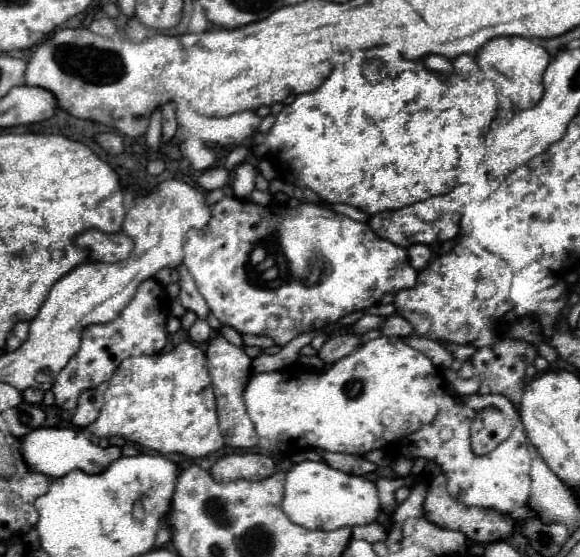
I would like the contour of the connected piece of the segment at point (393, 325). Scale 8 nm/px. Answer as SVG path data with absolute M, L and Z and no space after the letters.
M400 314L388 316L380 330L382 330L384 336L396 336L396 338L404 338L404 336L410 336L414 332L412 326L410 326L410 322L406 322Z

